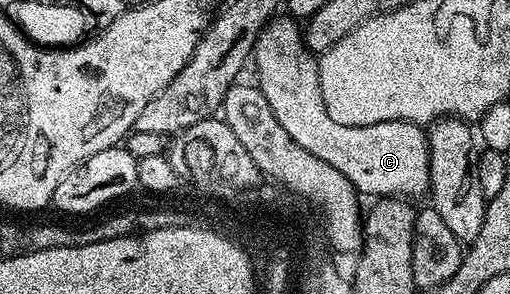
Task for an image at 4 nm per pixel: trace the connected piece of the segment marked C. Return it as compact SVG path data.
M290 16L280 17L273 17L259 32L252 60L258 72L256 84L286 133L328 166L336 166L363 197L425 197L430 190L426 132L407 120L376 122L371 128L349 128L332 122L320 90L318 60L306 47L299 23Z

